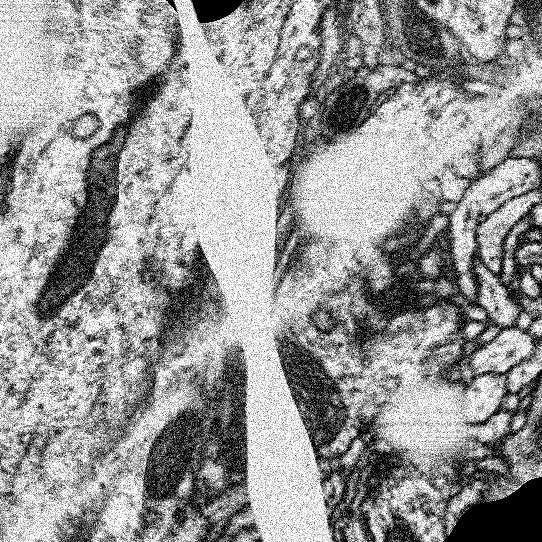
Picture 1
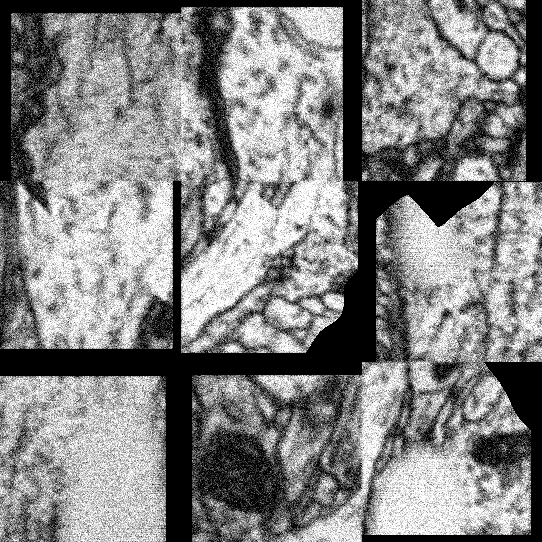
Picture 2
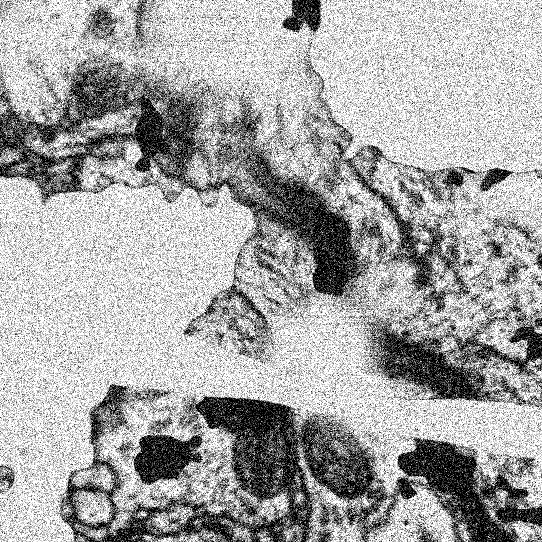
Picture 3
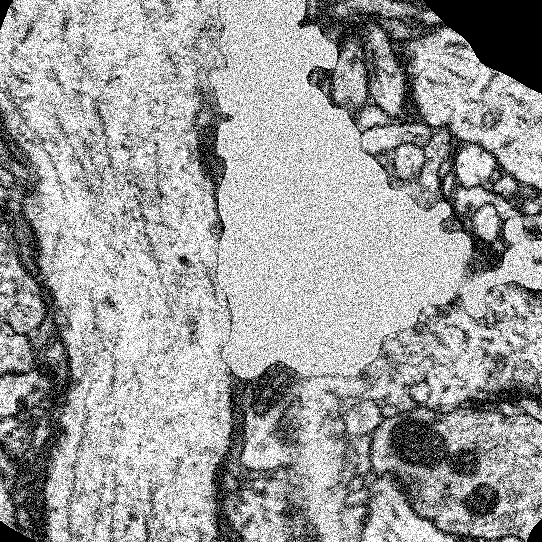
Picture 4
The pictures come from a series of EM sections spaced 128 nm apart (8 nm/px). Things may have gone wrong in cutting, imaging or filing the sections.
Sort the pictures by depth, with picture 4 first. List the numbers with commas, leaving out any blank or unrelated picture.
4, 1, 3, 2

